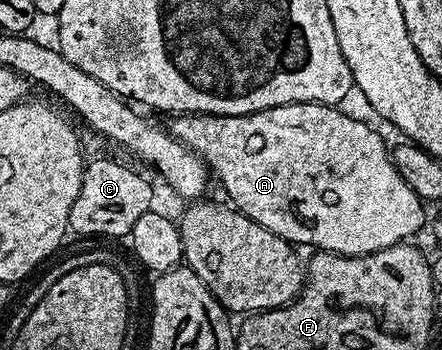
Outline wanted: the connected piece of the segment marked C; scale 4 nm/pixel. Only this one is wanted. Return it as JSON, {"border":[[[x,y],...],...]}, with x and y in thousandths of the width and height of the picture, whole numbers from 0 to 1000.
{"border":[[[217,451],[197,466],[186,503],[186,537],[167,571],[167,594],[158,594],[156,649],[181,669],[210,669],[217,680],[271,680],[296,671],[303,629],[321,617],[346,586],[344,531],[317,497],[305,497],[290,474],[260,463],[253,451]]]}

